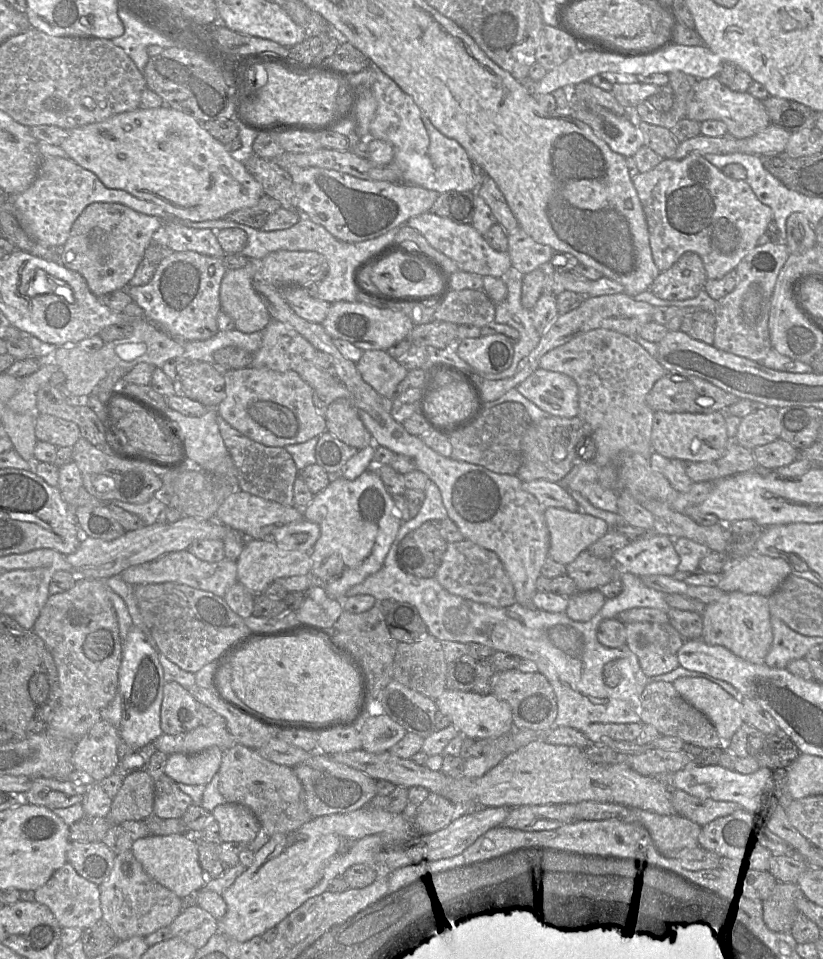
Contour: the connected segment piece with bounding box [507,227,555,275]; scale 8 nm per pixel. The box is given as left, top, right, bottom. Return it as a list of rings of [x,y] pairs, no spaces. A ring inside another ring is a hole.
[[[520,227],[508,235],[508,250],[513,269],[525,275],[550,261],[555,252],[550,246],[536,242]]]

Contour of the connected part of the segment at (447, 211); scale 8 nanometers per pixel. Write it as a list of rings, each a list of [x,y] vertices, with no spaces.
[[[476,191],[440,193],[430,212],[458,224],[471,224],[475,213]]]

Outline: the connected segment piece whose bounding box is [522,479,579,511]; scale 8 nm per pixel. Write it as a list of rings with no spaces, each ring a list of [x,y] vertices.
[[[532,480],[522,482],[522,488],[536,497],[539,504],[544,508],[555,507],[569,511],[579,511],[578,503],[566,488],[559,483],[547,480]]]

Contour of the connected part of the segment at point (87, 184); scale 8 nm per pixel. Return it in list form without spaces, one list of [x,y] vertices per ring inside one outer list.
[[[42,157],[34,182],[24,192],[12,196],[13,215],[20,227],[31,239],[49,248],[62,248],[74,221],[91,203],[119,203],[139,213],[161,219],[167,217],[164,209],[153,202],[139,199],[121,189],[105,187],[95,174],[82,168],[69,157]]]

